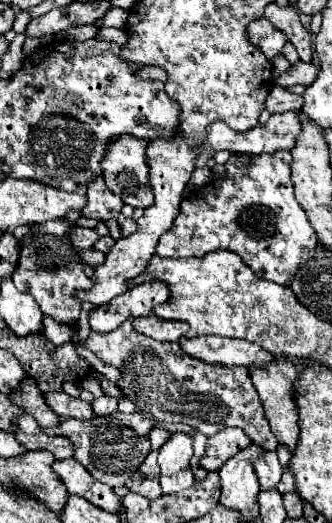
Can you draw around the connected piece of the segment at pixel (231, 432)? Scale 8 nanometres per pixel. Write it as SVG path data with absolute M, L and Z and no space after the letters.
M224 428L218 432L218 436L210 436L206 444L206 454L200 460L200 468L214 472L220 470L232 456L236 456L240 450L248 448L250 440L246 440L244 432L238 432L238 428Z

